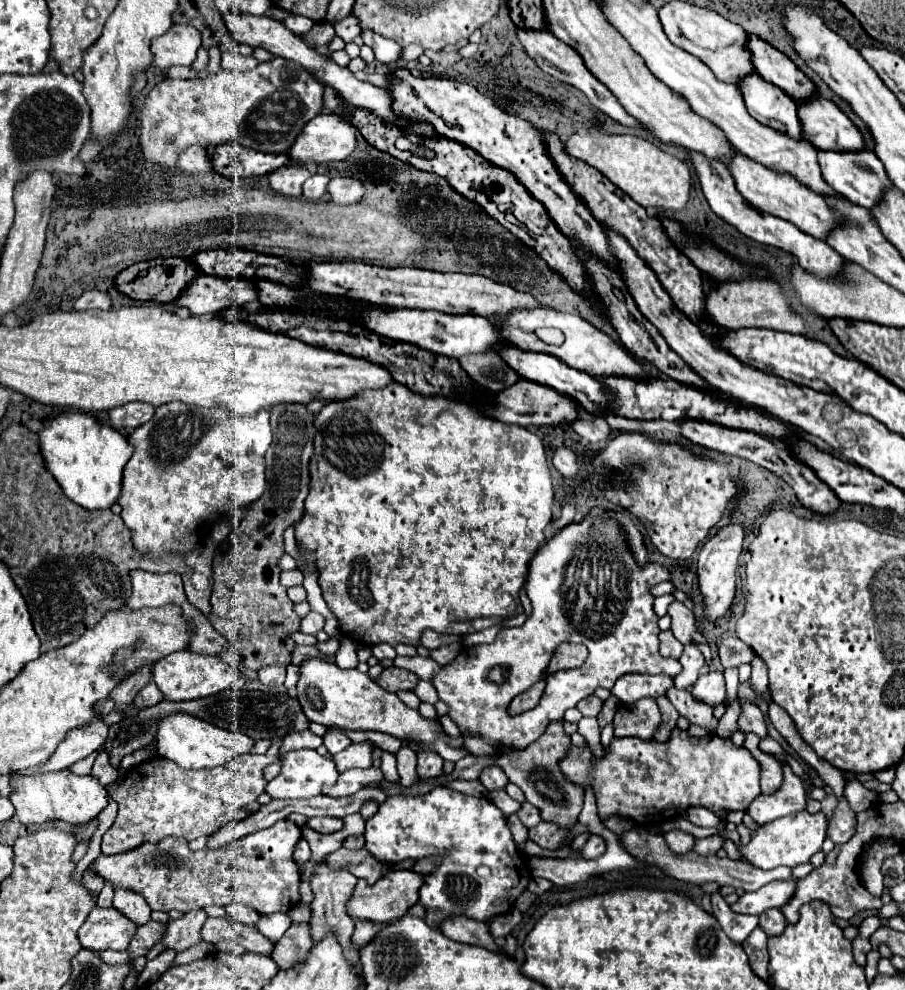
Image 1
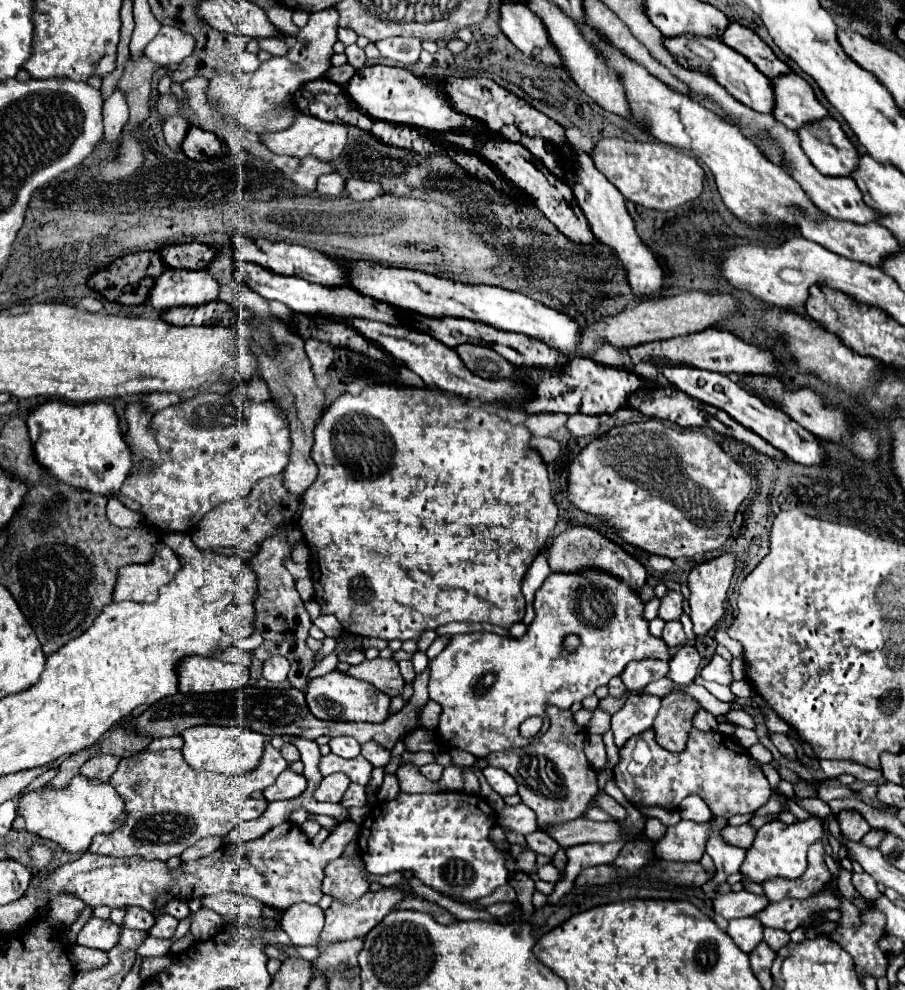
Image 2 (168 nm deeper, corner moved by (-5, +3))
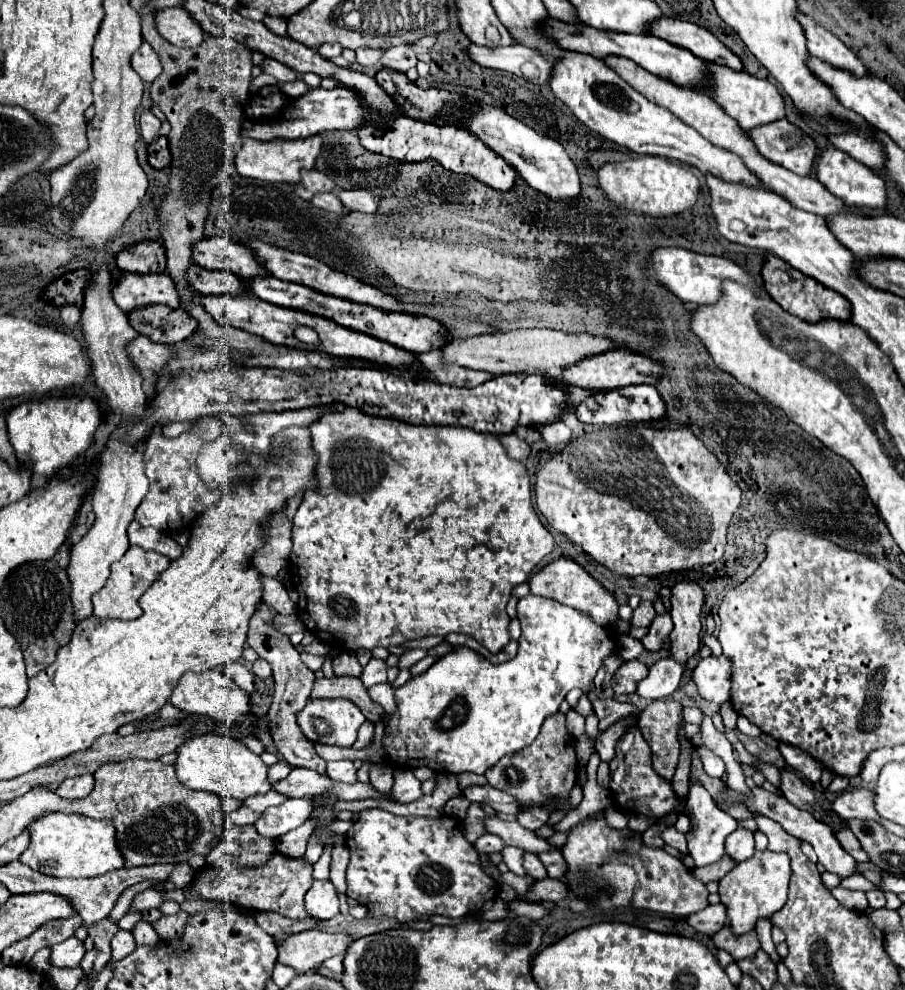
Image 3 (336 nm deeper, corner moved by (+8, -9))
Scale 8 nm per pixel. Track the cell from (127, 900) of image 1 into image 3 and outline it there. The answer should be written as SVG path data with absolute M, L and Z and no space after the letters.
M119 929L119 931L117 931L117 935L115 935L115 937L113 937L113 941L111 941L113 959L115 959L115 961L119 961L119 959L127 957L135 947L137 947L137 945L135 945L135 939L131 937L131 931L123 931L123 929Z

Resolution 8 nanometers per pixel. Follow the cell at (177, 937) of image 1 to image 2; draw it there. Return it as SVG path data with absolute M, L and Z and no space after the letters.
M162 913L162 915L156 917L156 923L150 929L150 935L158 937L158 939L170 939L174 935L176 927L178 927L178 919L174 919L172 915L164 915Z

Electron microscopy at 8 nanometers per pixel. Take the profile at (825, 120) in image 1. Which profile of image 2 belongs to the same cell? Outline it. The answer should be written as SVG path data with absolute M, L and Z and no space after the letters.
M796 73L772 79L776 91L776 109L774 119L782 121L790 129L800 129L808 121L820 121L830 117L830 111L818 101L812 85Z

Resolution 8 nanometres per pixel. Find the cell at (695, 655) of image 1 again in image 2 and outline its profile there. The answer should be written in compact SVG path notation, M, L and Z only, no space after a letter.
M686 643L672 655L668 677L678 685L688 685L696 679L698 669L700 669L700 661L702 661L702 657L698 655L696 647Z

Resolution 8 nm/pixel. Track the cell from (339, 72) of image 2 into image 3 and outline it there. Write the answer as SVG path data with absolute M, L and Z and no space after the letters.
M297 79L293 83L283 83L281 89L283 89L283 93L287 93L287 97L293 97L293 99L301 97L301 95L305 95L309 91L309 87L301 79Z

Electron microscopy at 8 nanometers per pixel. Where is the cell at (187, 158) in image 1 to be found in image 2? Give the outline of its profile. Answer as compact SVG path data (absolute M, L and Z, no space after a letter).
M170 117L164 123L164 139L168 147L174 151L182 151L182 141L186 131L188 131L188 123L182 117Z

